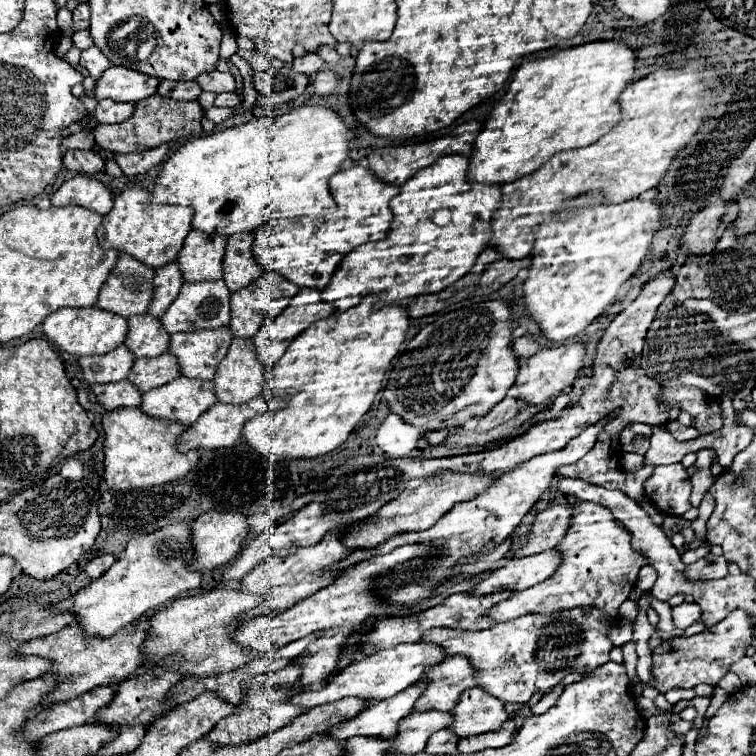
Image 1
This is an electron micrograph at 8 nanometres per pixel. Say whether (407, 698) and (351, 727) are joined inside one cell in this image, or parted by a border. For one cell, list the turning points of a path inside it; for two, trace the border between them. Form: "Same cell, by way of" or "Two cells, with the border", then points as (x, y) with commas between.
Same cell, by way of (368, 722)

